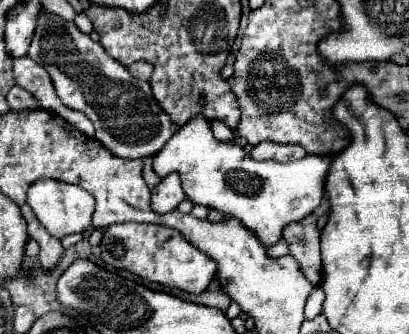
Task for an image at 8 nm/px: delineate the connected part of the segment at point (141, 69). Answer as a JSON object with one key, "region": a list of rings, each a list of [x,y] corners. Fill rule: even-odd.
{"region":[[[139,61],[139,63],[133,63],[133,65],[129,65],[127,67],[129,69],[129,73],[133,75],[133,77],[137,77],[137,79],[149,79],[151,77],[151,73],[153,73],[153,65],[151,63],[145,63],[145,61]]]}

